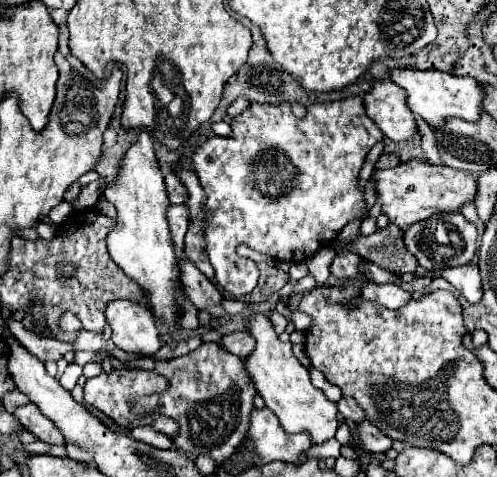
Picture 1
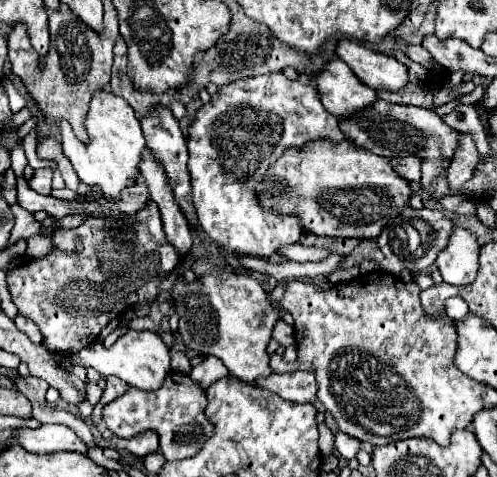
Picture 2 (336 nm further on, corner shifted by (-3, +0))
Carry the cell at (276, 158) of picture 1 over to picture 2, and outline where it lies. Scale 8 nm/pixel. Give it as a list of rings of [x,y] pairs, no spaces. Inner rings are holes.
[[[265,74],[255,78],[237,80],[233,84],[225,84],[211,98],[211,104],[205,104],[197,114],[193,124],[189,126],[189,172],[193,182],[193,204],[197,208],[199,224],[203,232],[221,248],[235,252],[239,256],[259,256],[269,258],[277,252],[279,246],[297,244],[305,234],[299,216],[275,214],[261,206],[255,186],[265,180],[267,170],[275,164],[285,150],[303,148],[313,140],[347,140],[339,122],[333,114],[329,114],[319,98],[319,92],[311,84],[303,84],[299,80],[287,80],[283,74]]]

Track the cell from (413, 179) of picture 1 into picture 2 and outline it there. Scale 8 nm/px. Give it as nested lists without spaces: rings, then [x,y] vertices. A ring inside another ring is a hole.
[[[317,140],[299,150],[291,148],[269,168],[269,176],[257,192],[261,192],[261,204],[265,208],[301,216],[307,232],[359,240],[377,238],[387,222],[409,208],[413,194],[411,184],[391,168],[389,158],[377,156],[347,140],[337,144]]]

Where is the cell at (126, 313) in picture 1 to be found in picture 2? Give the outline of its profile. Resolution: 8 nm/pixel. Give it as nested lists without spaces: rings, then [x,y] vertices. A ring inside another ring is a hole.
[[[127,330],[123,336],[117,338],[117,342],[111,348],[103,348],[100,343],[95,342],[77,352],[67,356],[67,364],[79,364],[79,366],[91,366],[103,376],[119,376],[125,380],[129,386],[141,388],[141,390],[157,390],[171,370],[171,358],[169,358],[169,348],[161,340],[157,332],[137,332],[137,330]]]

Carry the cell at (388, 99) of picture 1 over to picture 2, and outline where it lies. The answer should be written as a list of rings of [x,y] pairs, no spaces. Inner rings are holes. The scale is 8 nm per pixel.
[[[331,60],[315,78],[323,106],[339,120],[345,120],[377,100],[377,92],[363,84],[343,60]]]

